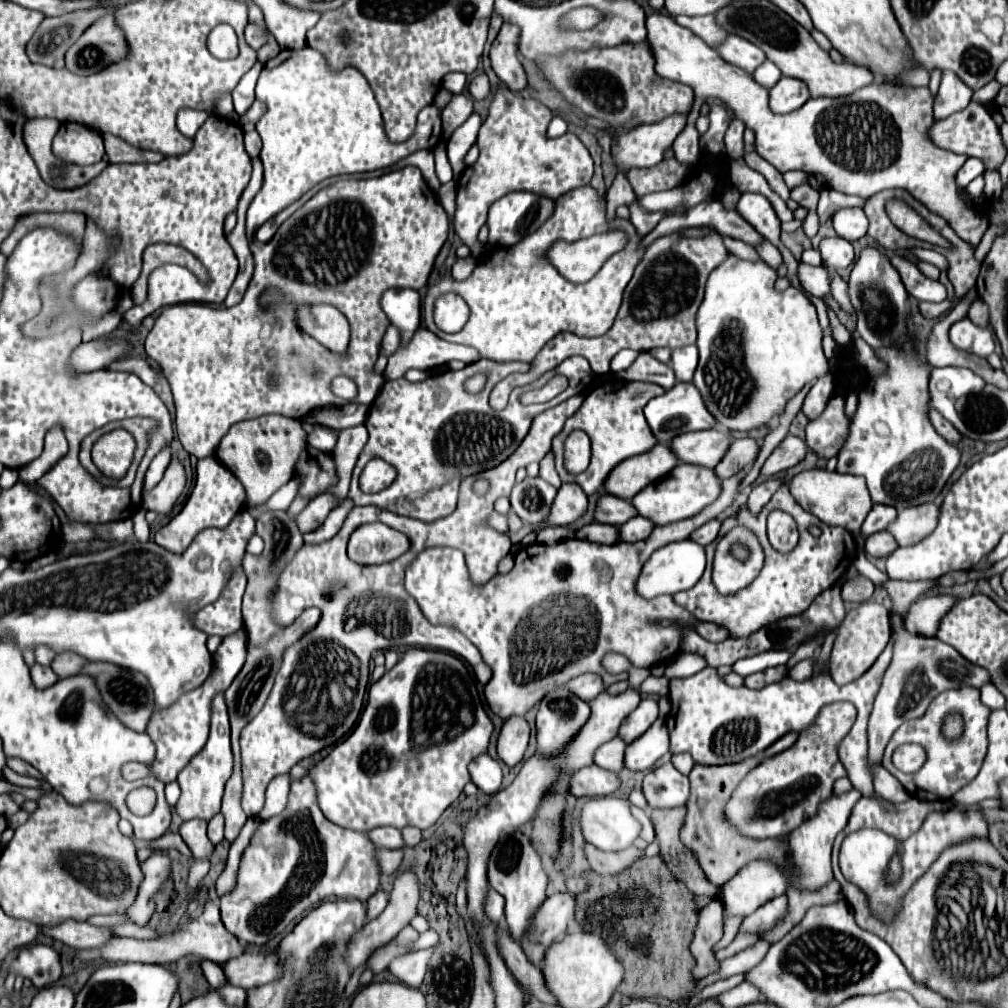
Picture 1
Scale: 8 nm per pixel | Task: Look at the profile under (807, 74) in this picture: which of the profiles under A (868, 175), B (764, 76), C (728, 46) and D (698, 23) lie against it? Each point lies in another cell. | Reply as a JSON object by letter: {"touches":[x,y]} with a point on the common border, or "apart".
{"A":{"touches":[843,95]},"B":{"touches":[776,65]},"C":{"touches":[750,41]},"D":{"touches":[719,25]}}

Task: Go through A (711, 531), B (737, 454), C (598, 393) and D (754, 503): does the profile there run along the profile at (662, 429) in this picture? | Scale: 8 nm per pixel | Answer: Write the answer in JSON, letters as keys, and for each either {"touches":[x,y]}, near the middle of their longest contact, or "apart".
{"A":"apart","B":"apart","C":{"touches":[645,417]},"D":"apart"}

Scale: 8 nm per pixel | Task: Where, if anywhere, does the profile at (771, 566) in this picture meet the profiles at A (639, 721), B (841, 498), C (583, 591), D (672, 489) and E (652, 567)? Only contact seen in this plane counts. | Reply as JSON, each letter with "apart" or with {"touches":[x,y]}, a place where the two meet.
{"A":"apart","B":{"touches":[815,515]},"C":{"touches":[685,608]},"D":"apart","E":{"touches":[701,575]}}

